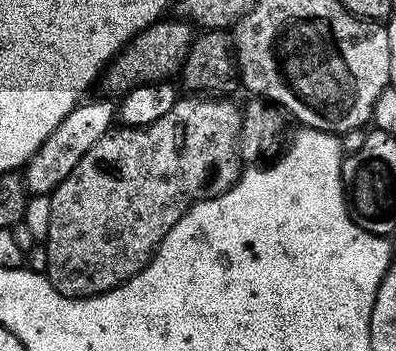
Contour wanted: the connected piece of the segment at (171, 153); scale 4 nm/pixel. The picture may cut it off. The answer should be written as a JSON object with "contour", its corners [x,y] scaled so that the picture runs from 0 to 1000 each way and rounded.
{"contour":[[[457,276],[424,322],[412,322],[412,333],[402,333],[402,345],[369,362],[306,356],[293,368],[278,368],[263,390],[240,402],[240,413],[230,413],[230,425],[220,425],[220,436],[210,436],[199,470],[189,470],[189,481],[179,481],[179,493],[169,493],[169,504],[124,556],[126,641],[119,647],[119,670],[109,689],[119,721],[119,761],[111,786],[121,795],[124,809],[172,852],[227,852],[311,812],[323,795],[359,772],[386,741],[386,718],[407,695],[412,675],[422,675],[422,664],[432,664],[437,644],[495,578],[510,578],[515,567],[538,567],[545,556],[563,553],[573,538],[591,533],[601,510],[609,507],[614,467],[609,433],[598,425],[598,390],[609,379],[611,325],[611,308],[596,305],[578,276]]]}

